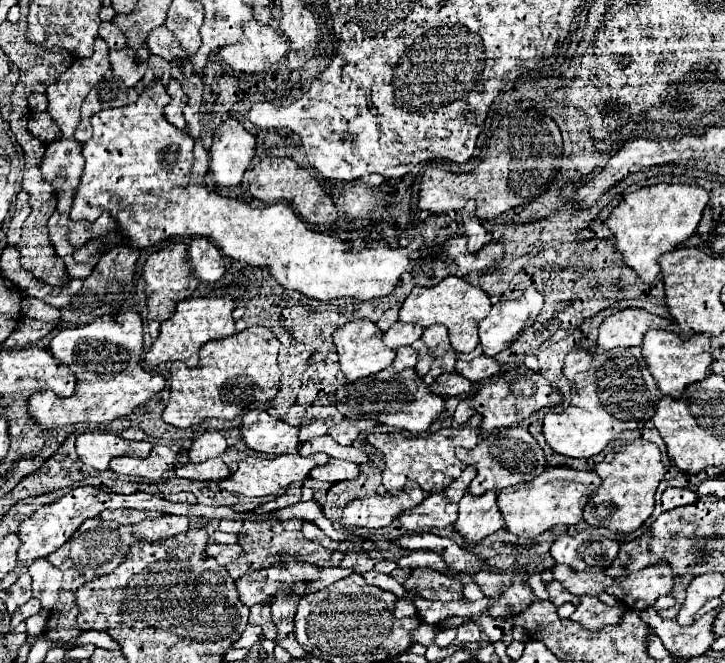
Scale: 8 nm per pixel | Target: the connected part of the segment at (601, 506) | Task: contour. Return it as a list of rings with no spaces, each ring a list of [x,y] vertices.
[[[631,441],[623,445],[619,453],[607,455],[605,461],[595,467],[595,473],[603,483],[585,505],[583,519],[593,527],[607,527],[615,533],[631,533],[639,529],[653,513],[653,497],[665,475],[659,447],[649,441]]]

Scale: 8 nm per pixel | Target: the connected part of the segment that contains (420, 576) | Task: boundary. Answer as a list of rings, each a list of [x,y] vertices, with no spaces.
[[[429,567],[413,569],[413,573],[403,583],[403,587],[405,591],[417,593],[427,601],[463,599],[463,583],[459,577],[449,577]]]

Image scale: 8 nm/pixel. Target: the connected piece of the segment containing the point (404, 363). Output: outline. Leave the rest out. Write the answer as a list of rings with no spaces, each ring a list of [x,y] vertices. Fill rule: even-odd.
[[[399,347],[399,349],[395,349],[395,353],[397,353],[397,357],[393,361],[393,369],[395,371],[403,371],[407,367],[415,367],[417,353],[413,351],[413,347]]]

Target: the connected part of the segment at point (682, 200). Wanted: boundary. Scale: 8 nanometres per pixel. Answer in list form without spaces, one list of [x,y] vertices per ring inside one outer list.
[[[653,185],[643,191],[629,193],[607,219],[615,251],[623,257],[623,263],[641,277],[643,283],[653,283],[659,273],[659,255],[673,251],[679,243],[693,235],[707,201],[707,191],[699,191],[695,185]]]

